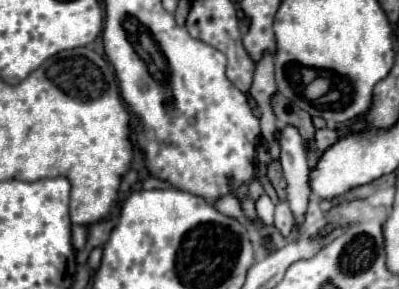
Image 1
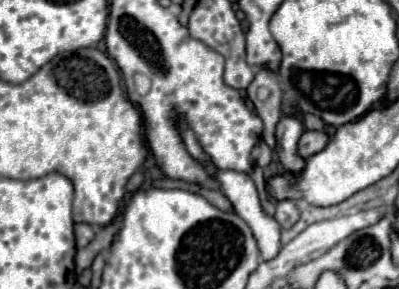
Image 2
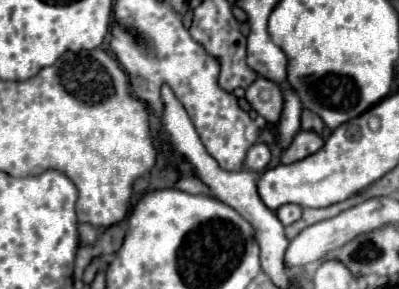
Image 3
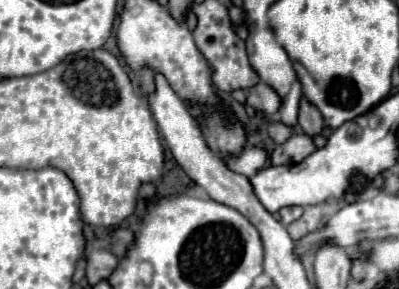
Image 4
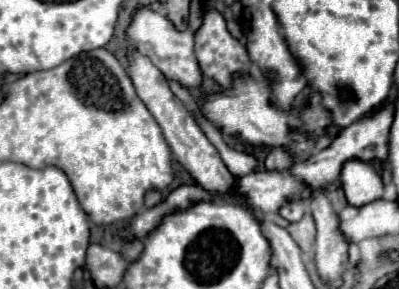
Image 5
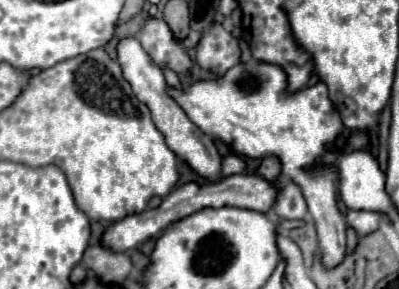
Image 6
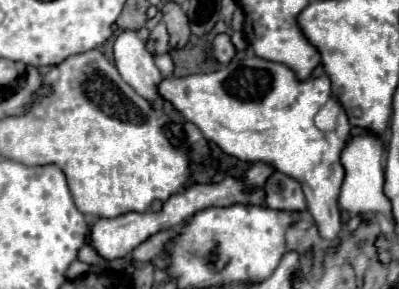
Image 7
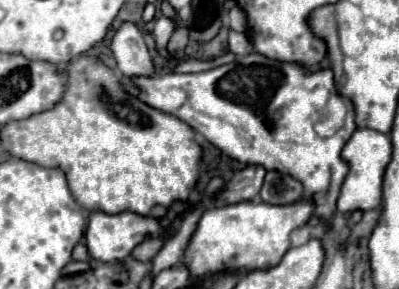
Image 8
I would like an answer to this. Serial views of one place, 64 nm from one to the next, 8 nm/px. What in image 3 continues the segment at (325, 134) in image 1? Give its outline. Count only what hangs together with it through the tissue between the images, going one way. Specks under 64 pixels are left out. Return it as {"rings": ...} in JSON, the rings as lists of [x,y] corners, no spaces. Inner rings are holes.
{"rings":[[[300,130],[300,132],[292,138],[290,146],[282,150],[282,154],[280,154],[280,162],[282,162],[282,164],[292,164],[292,162],[304,160],[306,156],[314,154],[316,150],[320,150],[322,144],[324,144],[324,140],[322,140],[318,134]]]}

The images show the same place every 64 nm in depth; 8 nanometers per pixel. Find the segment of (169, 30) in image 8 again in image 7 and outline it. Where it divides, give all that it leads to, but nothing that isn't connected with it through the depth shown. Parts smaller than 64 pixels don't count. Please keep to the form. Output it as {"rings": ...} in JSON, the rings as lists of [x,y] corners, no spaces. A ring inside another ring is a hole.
{"rings":[[[158,22],[154,26],[154,30],[150,32],[150,38],[148,38],[146,46],[148,46],[150,52],[158,52],[158,54],[170,50],[170,46],[168,46],[168,28],[166,28],[164,22]]]}

